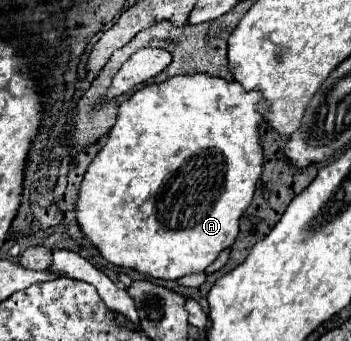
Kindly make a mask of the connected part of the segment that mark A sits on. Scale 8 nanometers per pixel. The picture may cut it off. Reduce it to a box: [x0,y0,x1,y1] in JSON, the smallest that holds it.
[75,74,263,280]

